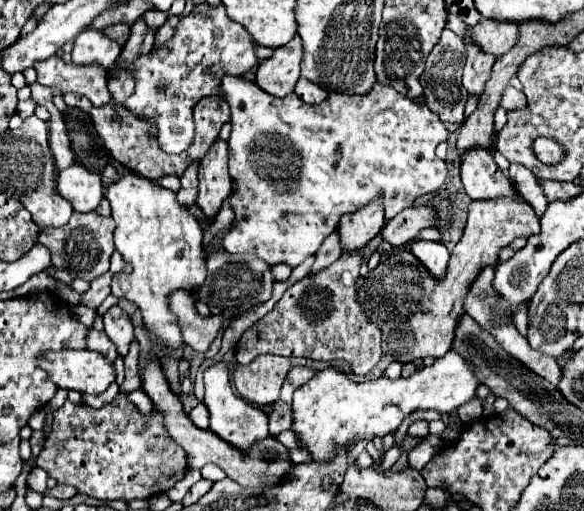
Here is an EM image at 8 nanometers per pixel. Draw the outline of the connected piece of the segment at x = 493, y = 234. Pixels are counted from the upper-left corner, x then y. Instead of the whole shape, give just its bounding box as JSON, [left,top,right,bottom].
[359,197,539,381]

